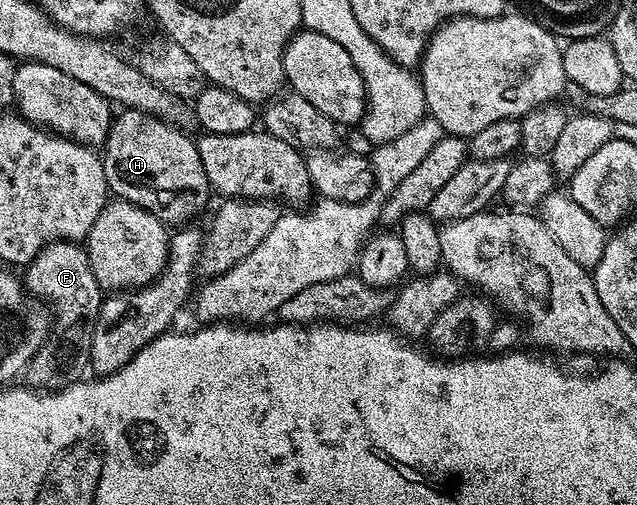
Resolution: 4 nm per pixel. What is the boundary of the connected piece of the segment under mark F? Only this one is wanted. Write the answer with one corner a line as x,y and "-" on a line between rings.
53,242
44,247
30,261
30,265
25,267
24,285
35,299
49,304
56,315
56,325
53,327
50,337
36,352
36,356
24,371
24,378
27,378
25,381
31,387
41,388
46,392
61,390
63,386
79,381
85,375
82,373
87,373
90,365
90,345
92,344
92,332
94,331
94,317
98,315
102,307
104,291
98,285
96,276
92,272
92,264
86,255
85,245
77,242

